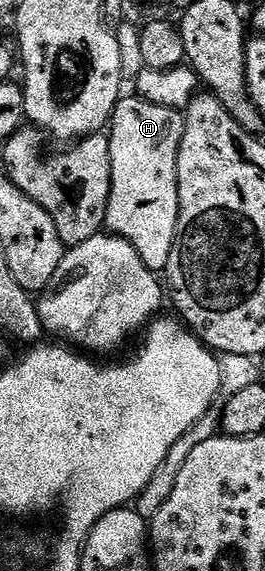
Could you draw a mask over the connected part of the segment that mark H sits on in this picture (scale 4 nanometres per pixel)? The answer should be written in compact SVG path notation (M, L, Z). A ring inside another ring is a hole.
M120 98L109 124L111 196L105 227L110 234L127 239L150 271L163 273L169 265L177 233L177 153L183 136L184 112L130 98Z

